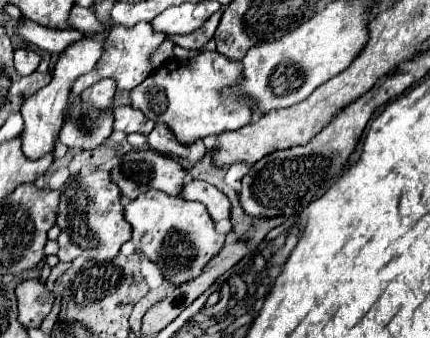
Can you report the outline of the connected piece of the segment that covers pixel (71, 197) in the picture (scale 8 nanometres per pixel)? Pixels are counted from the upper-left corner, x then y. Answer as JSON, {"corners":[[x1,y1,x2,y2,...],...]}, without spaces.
{"corners":[[93,169,89,175,83,175,79,179,71,179,67,183,69,187,63,189,61,199,59,199,59,209,57,209,57,225,61,227,59,233,59,261,73,261,75,257,85,257,85,259,95,259,95,261,111,261,121,245,131,239,131,225,123,217,123,203,119,195,119,187,111,179,111,171,105,169]]}

